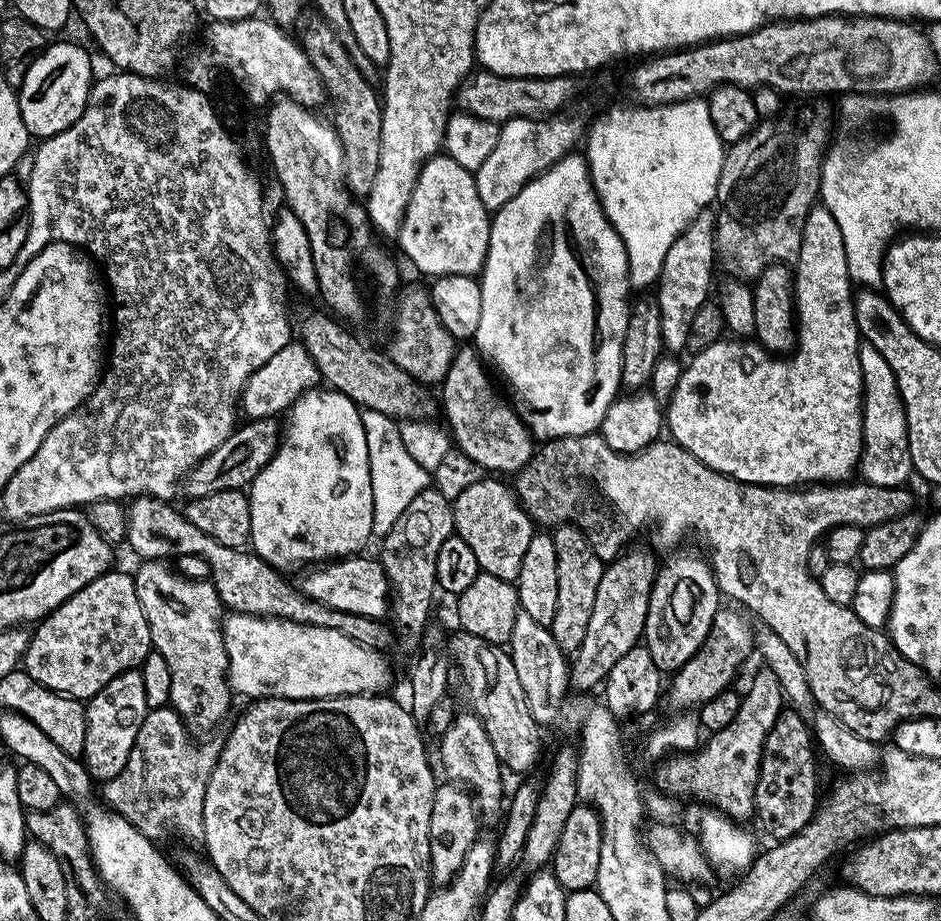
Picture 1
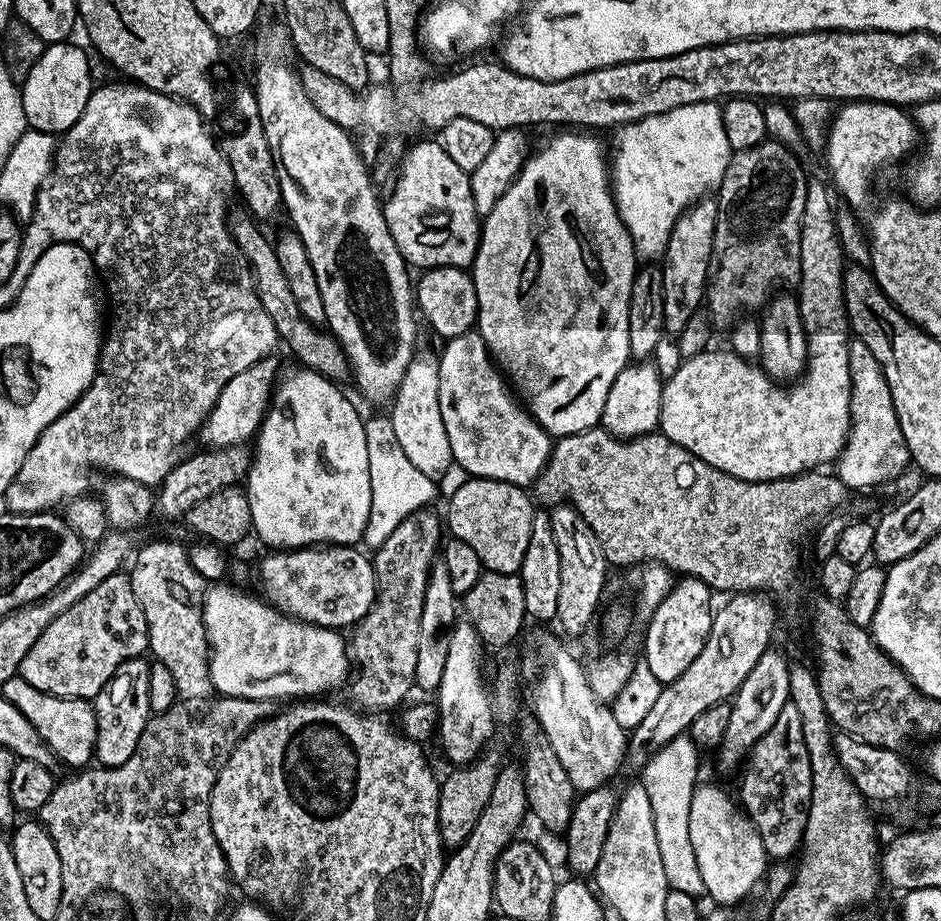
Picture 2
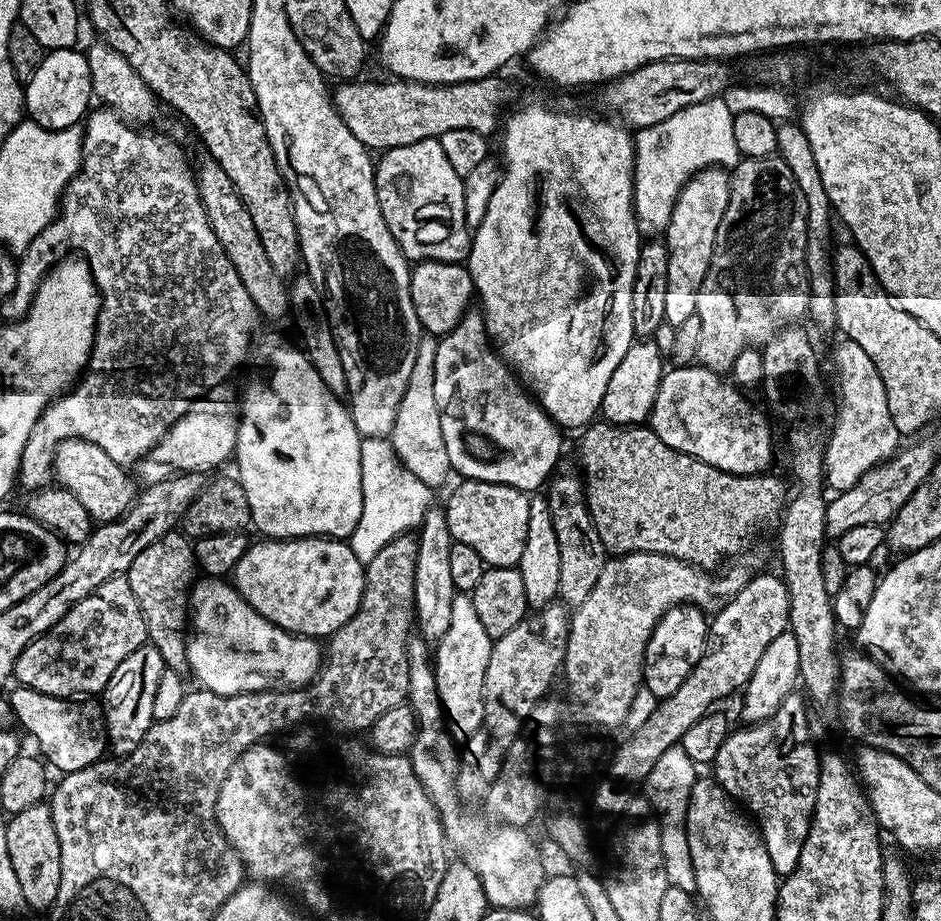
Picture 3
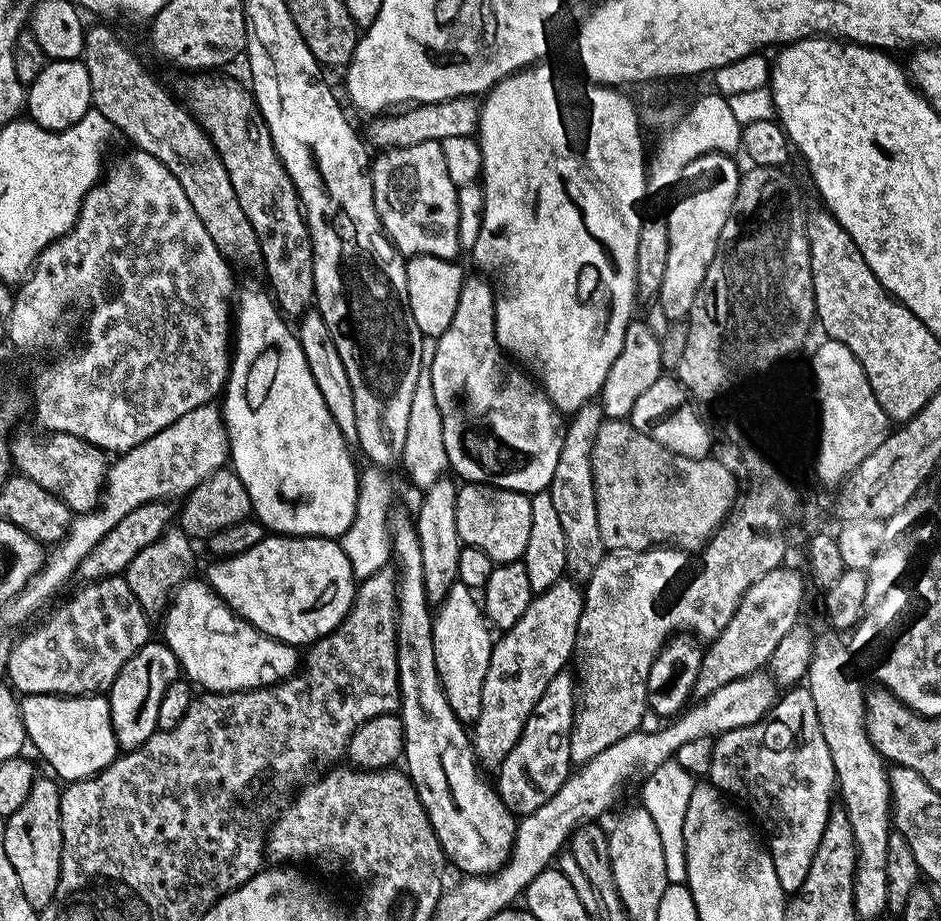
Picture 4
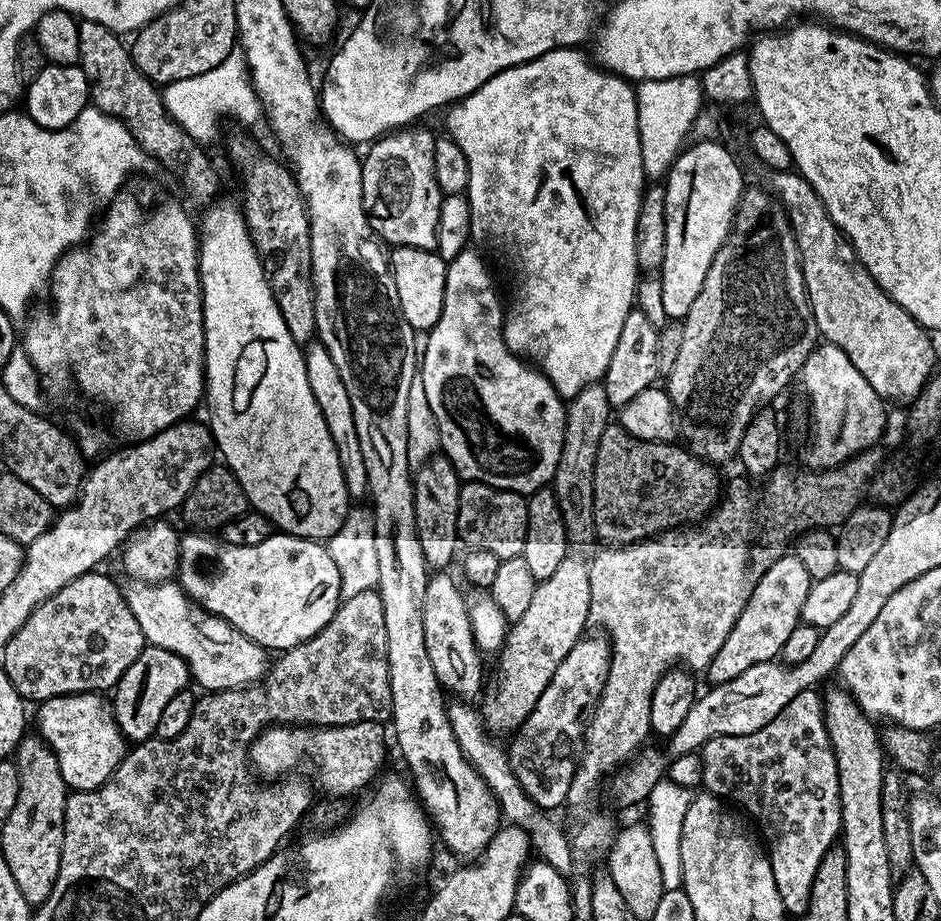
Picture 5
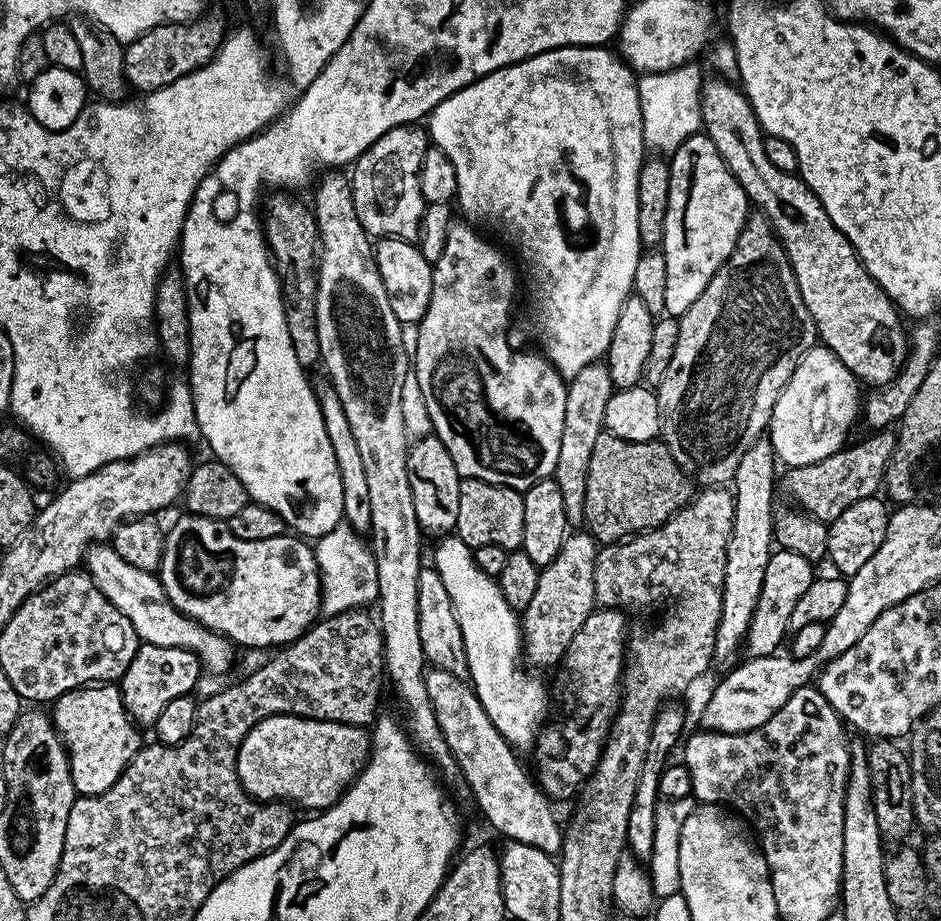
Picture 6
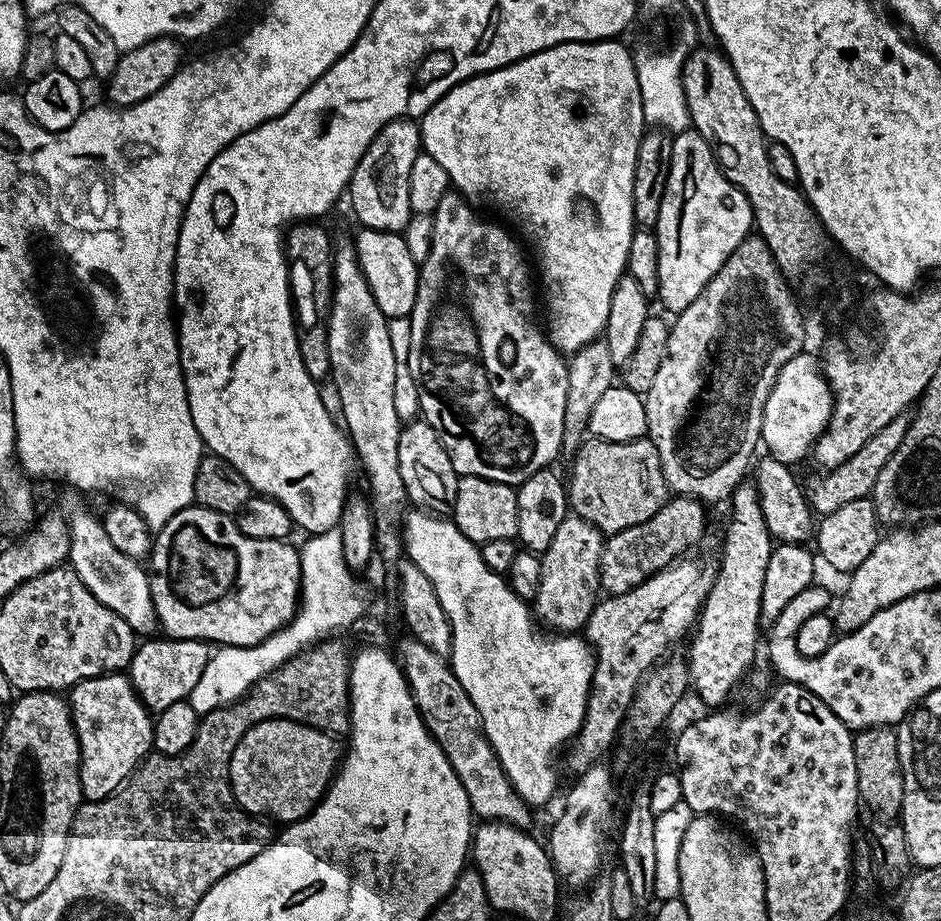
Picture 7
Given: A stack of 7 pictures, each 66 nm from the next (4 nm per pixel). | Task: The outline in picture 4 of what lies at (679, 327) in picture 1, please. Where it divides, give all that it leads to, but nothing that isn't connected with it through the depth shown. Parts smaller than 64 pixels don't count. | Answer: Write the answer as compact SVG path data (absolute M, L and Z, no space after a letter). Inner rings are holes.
M711 152L702 154L686 166L682 183L679 185L680 193L672 204L672 209L666 213L668 229L670 230L670 258L666 262L666 274L662 278L662 290L658 297L658 303L666 312L671 322L680 322L688 315L688 311L694 306L694 298L702 286L702 278L706 278L706 270L716 253L716 247L720 241L722 226L726 226L726 218L730 214L730 206L734 202L734 194L738 194L738 186L742 175L741 169L736 169L736 164L731 155L723 152Z

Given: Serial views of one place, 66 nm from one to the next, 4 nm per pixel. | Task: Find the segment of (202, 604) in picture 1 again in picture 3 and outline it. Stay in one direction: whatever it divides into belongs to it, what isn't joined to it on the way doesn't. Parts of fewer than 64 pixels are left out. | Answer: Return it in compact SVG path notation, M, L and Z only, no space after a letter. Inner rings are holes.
M173 530L166 533L158 542L150 542L138 558L130 566L126 573L130 582L130 590L134 590L134 598L138 598L138 606L144 615L148 640L162 654L165 665L174 669L175 672L184 674L189 671L188 667L188 641L186 639L186 625L190 620L190 593L194 583L194 575L197 571L196 556L192 553L193 541L189 537Z

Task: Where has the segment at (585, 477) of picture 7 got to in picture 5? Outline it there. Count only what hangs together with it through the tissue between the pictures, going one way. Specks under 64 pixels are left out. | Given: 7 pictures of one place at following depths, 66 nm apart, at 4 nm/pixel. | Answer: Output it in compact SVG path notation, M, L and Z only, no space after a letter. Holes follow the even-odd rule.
M609 426L604 431L594 466L594 526L597 537L601 541L604 539L605 545L619 546L651 540L661 532L699 521L705 513L715 509L722 496L720 476L716 473L719 471L680 448L675 448L672 442L639 440L619 426Z

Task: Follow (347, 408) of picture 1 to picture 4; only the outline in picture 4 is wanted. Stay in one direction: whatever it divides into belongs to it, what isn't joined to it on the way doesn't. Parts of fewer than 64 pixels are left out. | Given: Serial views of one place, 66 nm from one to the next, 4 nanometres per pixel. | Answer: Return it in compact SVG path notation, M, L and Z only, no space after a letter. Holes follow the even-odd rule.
M248 288L234 304L234 347L222 389L230 467L242 478L246 494L250 494L255 519L269 533L340 538L356 513L358 467L348 453L350 445L344 440L342 430L338 430L334 414L322 402L322 393L314 382L314 374L310 374L310 366L306 366L306 354L302 354L295 331L276 307L273 297L264 292Z

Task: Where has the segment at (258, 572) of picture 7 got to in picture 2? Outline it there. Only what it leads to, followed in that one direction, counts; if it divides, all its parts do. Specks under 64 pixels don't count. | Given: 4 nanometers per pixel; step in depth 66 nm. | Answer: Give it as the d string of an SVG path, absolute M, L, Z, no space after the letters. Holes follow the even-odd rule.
M313 546L310 548L269 551L267 553L269 556L260 564L260 588L264 591L264 593L262 593L263 599L271 604L272 607L277 608L277 610L284 613L285 616L291 616L294 620L303 620L306 624L316 624L319 628L344 630L344 627L347 629L349 626L354 626L363 618L363 616L365 616L365 614L367 614L376 597L376 569L373 561L369 559L369 557L367 560L367 558L359 552L360 550L361 549L356 546Z

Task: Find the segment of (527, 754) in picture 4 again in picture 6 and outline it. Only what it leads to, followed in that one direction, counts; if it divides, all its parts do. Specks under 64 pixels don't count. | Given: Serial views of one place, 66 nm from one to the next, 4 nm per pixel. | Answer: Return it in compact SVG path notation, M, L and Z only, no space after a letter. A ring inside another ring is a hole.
M597 607L586 618L586 622L582 622L582 630L574 634L564 654L562 669L568 675L569 686L576 691L576 709L565 720L553 719L541 728L530 752L536 763L534 779L540 791L553 802L568 800L572 795L573 799L587 784L600 761L608 731L612 729L612 719L620 709L626 637L629 635L624 616L623 611Z

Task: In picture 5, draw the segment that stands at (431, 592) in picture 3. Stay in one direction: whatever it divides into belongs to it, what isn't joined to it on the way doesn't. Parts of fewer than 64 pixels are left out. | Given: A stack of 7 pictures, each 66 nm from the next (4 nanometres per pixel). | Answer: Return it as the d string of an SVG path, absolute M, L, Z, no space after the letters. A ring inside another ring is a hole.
M436 455L422 467L415 469L412 481L414 494L414 514L416 515L416 533L422 546L422 554L429 569L444 570L456 554L458 545L458 498L462 479L456 467L447 457Z

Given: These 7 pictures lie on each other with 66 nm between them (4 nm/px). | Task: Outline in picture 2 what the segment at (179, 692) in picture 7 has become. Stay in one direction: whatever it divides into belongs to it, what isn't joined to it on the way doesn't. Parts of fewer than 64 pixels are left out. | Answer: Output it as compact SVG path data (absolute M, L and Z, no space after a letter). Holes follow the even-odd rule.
M137 658L122 662L118 670L102 686L94 698L96 709L96 750L94 760L97 765L113 768L122 766L138 746L142 730L152 712L150 706L150 663L147 659Z

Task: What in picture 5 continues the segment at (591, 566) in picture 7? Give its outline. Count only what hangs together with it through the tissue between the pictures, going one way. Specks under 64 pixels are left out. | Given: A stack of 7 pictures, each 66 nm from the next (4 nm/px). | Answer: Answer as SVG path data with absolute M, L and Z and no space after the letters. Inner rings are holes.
M575 554L565 556L562 562L544 580L537 583L530 598L530 606L522 618L511 621L504 637L504 646L499 649L500 661L496 664L496 681L483 693L482 715L489 732L515 733L526 722L534 702L546 690L554 670L562 663L562 658L574 650L581 636L589 627L590 614L590 574L588 564L580 561Z

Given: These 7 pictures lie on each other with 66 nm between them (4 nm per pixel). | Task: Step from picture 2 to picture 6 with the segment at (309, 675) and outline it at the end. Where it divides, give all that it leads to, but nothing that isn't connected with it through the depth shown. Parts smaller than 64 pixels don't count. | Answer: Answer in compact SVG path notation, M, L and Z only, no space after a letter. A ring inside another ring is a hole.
M100 542L89 547L86 553L86 571L92 576L92 581L130 618L130 626L140 635L141 641L154 646L174 646L190 650L200 659L201 665L212 672L228 672L232 668L232 651L234 645L222 634L211 632L206 626L194 622L188 616L183 616L164 595L159 575L138 570L138 566L130 566L112 549L111 543Z

